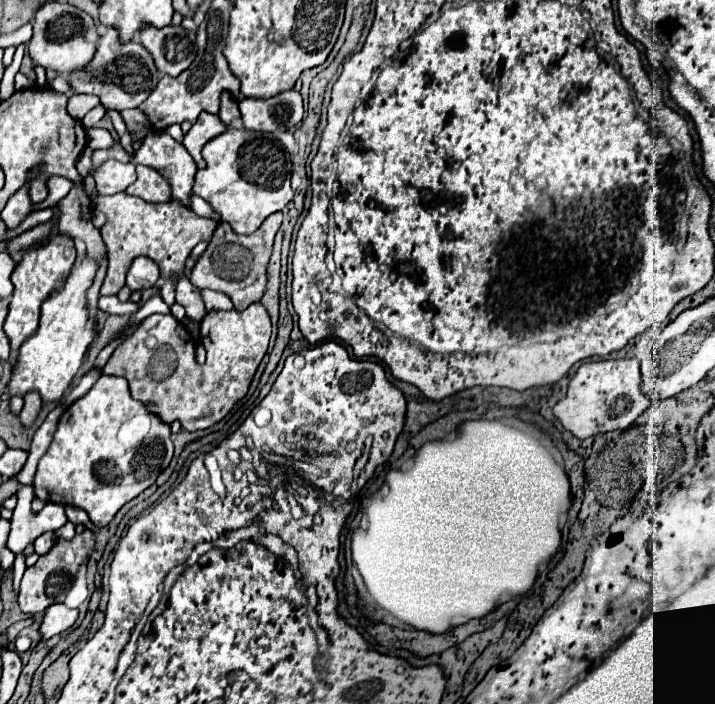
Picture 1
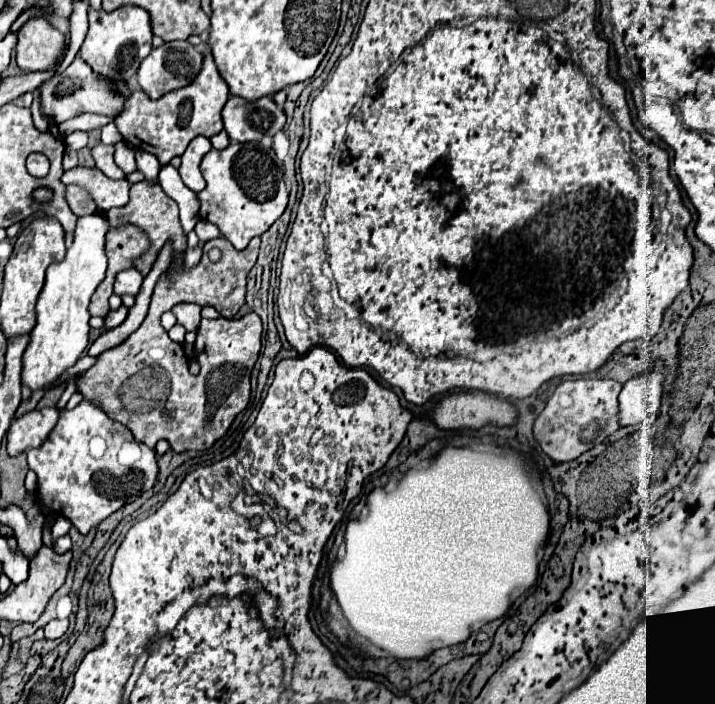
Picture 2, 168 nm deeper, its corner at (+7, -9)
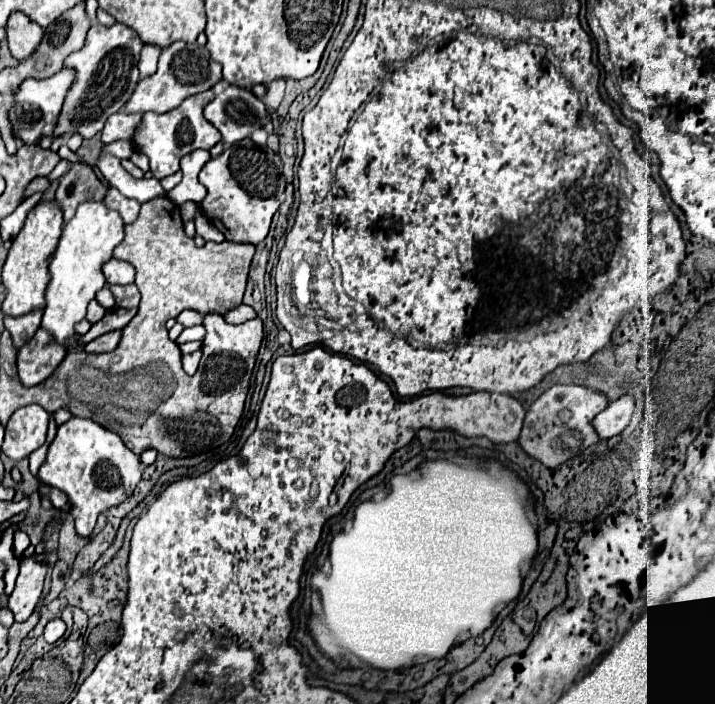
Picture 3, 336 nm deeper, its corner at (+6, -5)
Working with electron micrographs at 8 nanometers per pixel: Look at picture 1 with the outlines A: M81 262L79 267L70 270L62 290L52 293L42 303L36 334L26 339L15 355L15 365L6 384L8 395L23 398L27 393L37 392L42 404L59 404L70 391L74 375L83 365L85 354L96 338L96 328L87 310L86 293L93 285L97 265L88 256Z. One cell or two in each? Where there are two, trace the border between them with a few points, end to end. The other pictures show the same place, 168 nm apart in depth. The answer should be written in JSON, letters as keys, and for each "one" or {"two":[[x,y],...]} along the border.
{"A":"one"}

